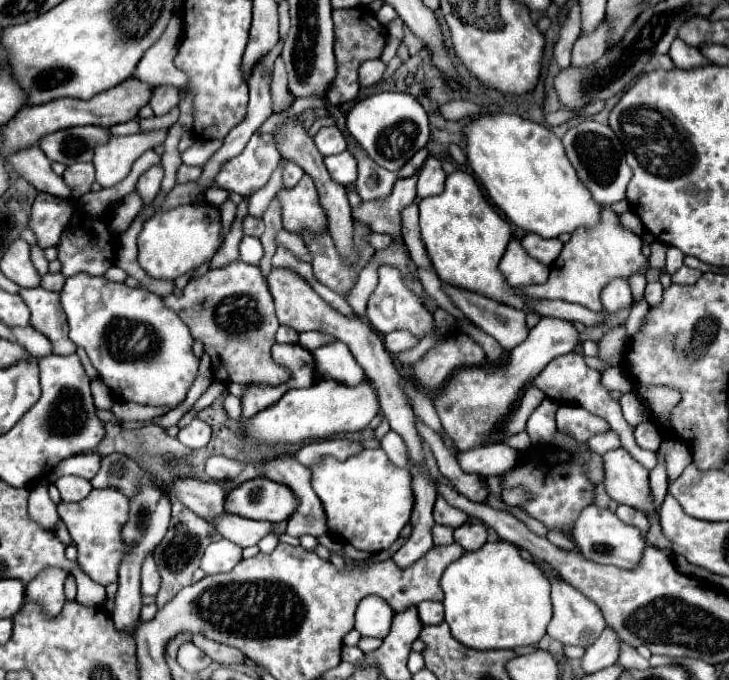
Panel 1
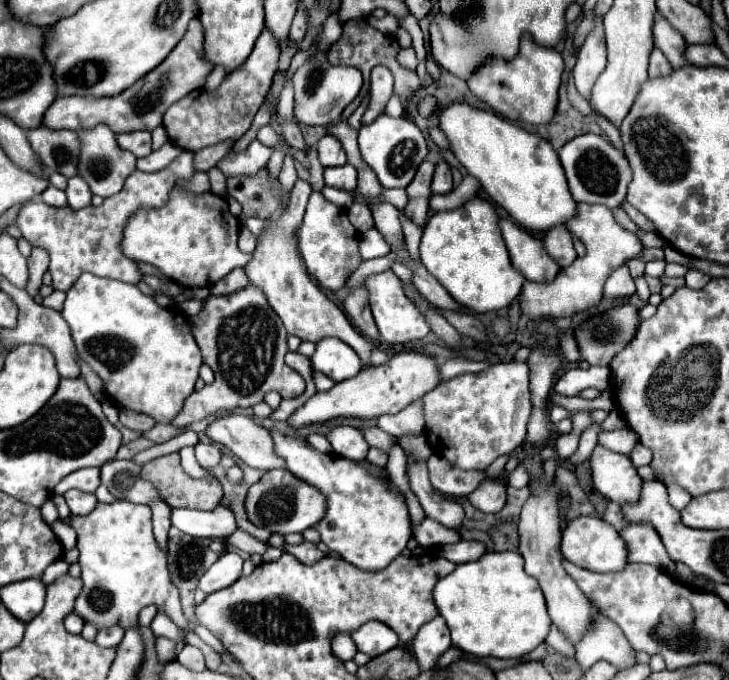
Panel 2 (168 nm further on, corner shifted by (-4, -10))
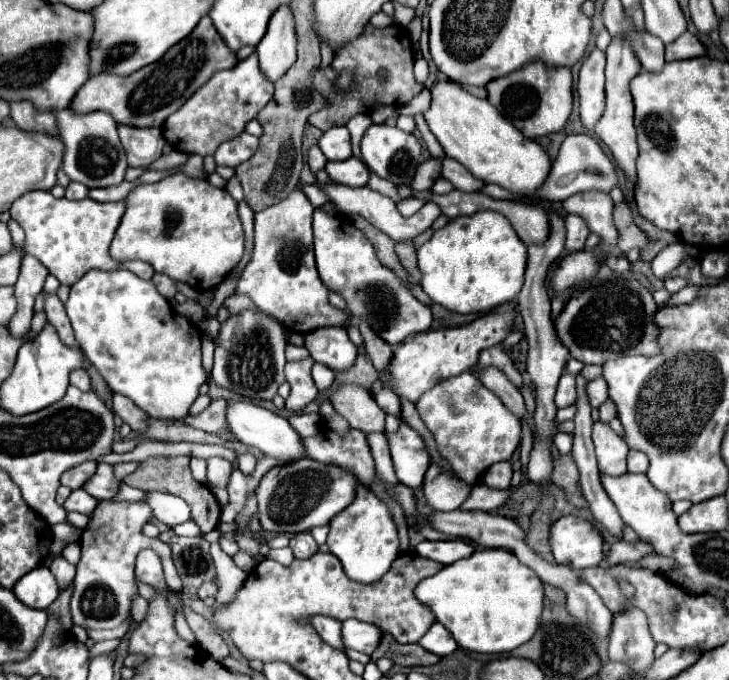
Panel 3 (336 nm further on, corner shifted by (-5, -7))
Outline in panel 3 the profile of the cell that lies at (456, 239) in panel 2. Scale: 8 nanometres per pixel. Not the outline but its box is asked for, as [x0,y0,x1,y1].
[417,211,527,313]

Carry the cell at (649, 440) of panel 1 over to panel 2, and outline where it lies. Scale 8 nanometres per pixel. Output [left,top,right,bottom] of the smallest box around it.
[630,444,652,468]

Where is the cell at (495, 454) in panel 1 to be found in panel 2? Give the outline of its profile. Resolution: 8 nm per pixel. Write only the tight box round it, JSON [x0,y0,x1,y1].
[428,454,486,498]

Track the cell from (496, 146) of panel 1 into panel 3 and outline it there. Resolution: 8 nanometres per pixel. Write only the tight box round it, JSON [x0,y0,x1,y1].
[423,81,551,203]

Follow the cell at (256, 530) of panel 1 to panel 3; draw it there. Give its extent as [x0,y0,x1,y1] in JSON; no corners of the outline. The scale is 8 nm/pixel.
[145,491,191,527]

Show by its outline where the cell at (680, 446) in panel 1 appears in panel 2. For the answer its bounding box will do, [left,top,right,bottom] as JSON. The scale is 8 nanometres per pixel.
[668,486,692,510]

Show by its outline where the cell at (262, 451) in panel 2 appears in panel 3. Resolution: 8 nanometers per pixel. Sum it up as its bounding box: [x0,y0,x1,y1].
[183,399,229,435]

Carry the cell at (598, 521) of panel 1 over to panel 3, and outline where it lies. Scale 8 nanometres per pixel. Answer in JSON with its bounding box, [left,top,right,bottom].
[551,515,603,571]

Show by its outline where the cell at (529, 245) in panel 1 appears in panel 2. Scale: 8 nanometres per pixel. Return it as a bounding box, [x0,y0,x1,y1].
[544,226,576,266]

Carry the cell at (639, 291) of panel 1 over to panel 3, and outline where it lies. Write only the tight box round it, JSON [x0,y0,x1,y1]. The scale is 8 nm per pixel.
[613,203,649,255]

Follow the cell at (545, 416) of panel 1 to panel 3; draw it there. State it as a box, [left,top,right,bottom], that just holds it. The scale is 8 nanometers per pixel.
[555,373,577,409]

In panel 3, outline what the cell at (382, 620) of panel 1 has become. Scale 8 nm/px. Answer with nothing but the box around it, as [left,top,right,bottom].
[343,619,383,655]

